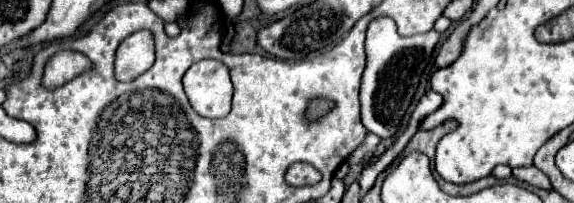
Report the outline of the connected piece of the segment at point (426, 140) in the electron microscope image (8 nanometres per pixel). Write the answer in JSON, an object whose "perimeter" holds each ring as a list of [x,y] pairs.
{"perimeter":[[[451,119],[445,121],[442,125],[438,125],[438,127],[434,127],[434,129],[430,129],[430,131],[418,131],[418,133],[410,139],[410,143],[406,145],[404,153],[420,151],[420,153],[428,155],[430,161],[434,161],[434,147],[436,147],[436,143],[438,143],[446,133],[454,131],[457,126],[458,123]]]}

